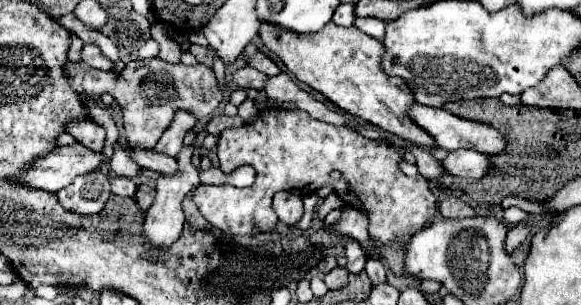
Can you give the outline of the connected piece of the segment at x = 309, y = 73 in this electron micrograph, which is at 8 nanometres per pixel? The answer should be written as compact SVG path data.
M261 22L259 36L263 44L283 60L287 70L293 72L293 76L299 82L321 92L341 110L359 116L365 122L371 122L381 130L387 130L403 140L435 148L433 140L429 140L429 136L425 136L425 132L421 132L417 124L405 120L405 108L409 104L415 104L415 100L413 94L409 94L409 88L405 88L405 82L401 78L391 78L385 72L381 72L383 44L379 40L367 36L355 26L343 28L333 22L329 22L325 28L313 34L297 34L277 24Z

